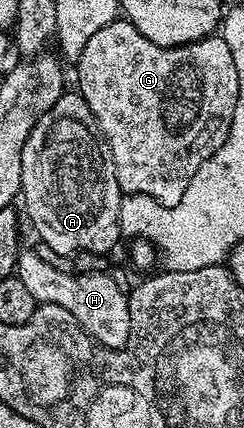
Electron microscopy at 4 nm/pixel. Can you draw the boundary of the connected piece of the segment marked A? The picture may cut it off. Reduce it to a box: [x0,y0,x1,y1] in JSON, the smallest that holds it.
[18,90,122,256]

